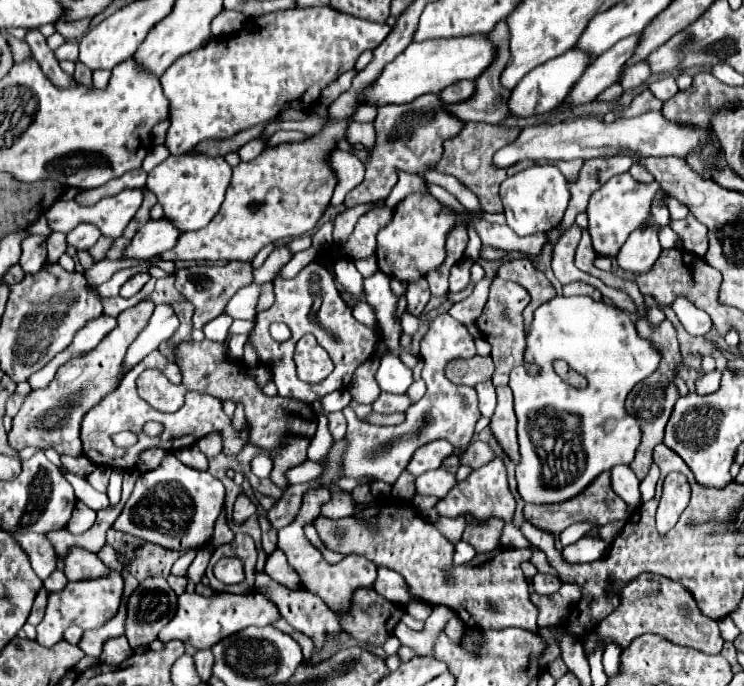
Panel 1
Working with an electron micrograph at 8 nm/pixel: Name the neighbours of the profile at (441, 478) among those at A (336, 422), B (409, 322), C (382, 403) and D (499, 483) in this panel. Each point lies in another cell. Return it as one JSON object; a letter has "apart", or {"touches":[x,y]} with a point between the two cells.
{"A":"apart","B":"apart","C":"apart","D":{"touches":[448,491]}}

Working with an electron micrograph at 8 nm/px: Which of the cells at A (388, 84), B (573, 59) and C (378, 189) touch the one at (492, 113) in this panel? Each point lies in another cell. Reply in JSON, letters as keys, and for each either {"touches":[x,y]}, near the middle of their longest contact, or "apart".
{"A":{"touches":[495,55]},"B":{"touches":[507,103]},"C":{"touches":[454,115]}}

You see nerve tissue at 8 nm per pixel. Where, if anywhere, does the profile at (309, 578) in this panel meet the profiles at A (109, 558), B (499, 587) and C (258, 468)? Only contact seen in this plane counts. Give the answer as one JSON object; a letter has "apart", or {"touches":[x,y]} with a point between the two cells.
{"A":"apart","B":{"touches":[364,557]},"C":"apart"}

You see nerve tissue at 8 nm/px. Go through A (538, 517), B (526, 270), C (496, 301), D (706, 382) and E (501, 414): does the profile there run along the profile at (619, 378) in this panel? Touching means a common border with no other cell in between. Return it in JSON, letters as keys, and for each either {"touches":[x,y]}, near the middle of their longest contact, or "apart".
{"A":{"touches":[571,498]},"B":{"touches":[535,310]},"C":{"touches":[524,349]},"D":"apart","E":{"touches":[517,422]}}

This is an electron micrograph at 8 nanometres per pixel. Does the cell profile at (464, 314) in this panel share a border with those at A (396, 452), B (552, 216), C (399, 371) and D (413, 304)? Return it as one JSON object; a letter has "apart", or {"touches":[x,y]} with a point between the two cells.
{"A":{"touches":[456,319]},"B":"apart","C":"apart","D":"apart"}

